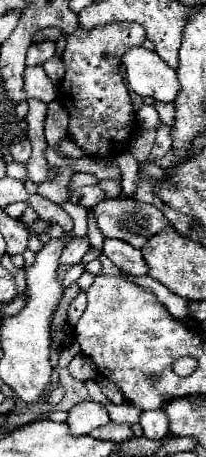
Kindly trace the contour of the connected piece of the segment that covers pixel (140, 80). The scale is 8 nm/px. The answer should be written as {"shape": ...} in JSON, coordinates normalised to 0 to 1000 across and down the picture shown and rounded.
{"shape":[[[655,101],[587,123],[617,184],[675,210],[743,210],[782,223],[840,223],[869,206],[859,162],[752,114]]]}

